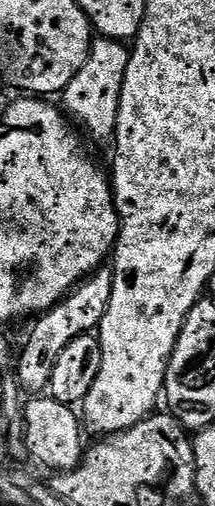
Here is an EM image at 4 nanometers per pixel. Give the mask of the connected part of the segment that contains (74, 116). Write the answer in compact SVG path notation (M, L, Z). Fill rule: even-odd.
M95 36L90 42L90 54L84 67L80 67L80 71L76 71L76 75L70 80L68 87L62 90L60 94L61 108L67 118L87 138L90 136L94 141L106 142L113 138L118 122L120 95L124 87L124 75L128 71L129 58L130 49L123 42Z

